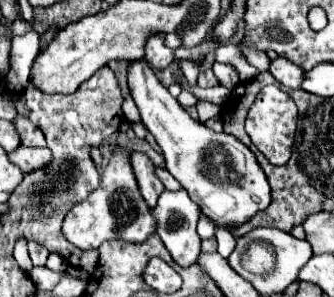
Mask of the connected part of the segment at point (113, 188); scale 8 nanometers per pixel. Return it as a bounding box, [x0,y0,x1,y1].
[63,145,157,249]

